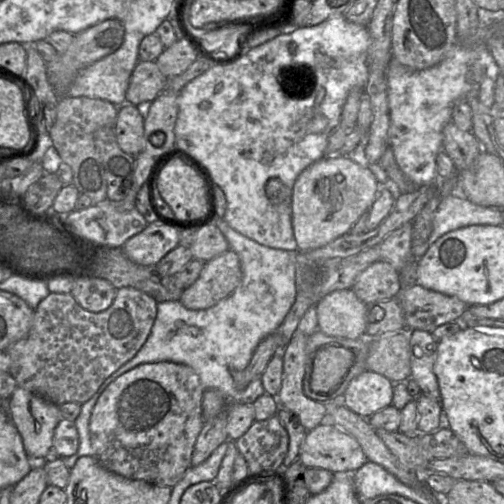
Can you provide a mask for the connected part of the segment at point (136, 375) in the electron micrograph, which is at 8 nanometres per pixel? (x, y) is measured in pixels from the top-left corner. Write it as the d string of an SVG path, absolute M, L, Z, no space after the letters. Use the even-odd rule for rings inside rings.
M142 363L123 373L104 389L92 409L89 432L95 458L106 469L126 478L172 488L191 467L194 445L204 424L204 390L197 373L181 363Z

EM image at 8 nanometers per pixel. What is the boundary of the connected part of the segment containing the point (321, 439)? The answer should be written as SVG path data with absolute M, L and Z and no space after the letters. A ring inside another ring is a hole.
M335 424L318 425L307 431L299 460L306 468L335 472L355 472L367 461L360 444Z

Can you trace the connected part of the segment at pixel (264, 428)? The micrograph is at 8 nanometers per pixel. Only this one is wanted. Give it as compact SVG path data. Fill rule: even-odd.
M274 415L262 421L255 420L235 443L247 462L248 472L278 470L283 467L289 435L279 417Z

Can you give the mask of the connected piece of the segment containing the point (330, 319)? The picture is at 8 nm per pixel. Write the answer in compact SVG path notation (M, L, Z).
M353 289L333 291L316 304L318 329L329 336L358 339L366 333L366 308Z

